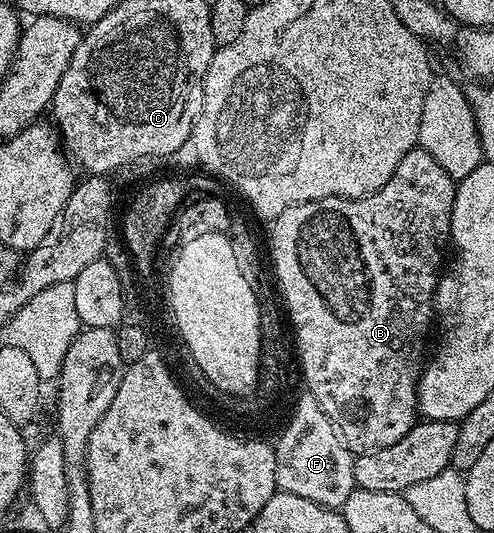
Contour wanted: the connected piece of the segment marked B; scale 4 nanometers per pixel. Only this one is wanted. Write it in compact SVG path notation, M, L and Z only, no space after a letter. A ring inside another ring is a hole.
M418 146L403 154L403 162L395 166L395 174L391 174L391 178L378 192L354 200L332 196L315 202L303 202L283 210L283 214L272 217L273 229L269 232L269 252L273 255L273 268L277 271L277 280L281 283L281 292L285 295L289 316L293 319L293 332L297 335L295 352L299 357L299 368L301 364L301 372L305 375L305 384L309 387L306 388L308 395L316 398L327 418L331 418L331 422L337 427L345 445L354 454L374 452L383 450L383 446L392 446L418 423L417 384L421 380L421 369L427 356L425 339L429 336L429 323L432 325L435 320L437 281L443 271L441 251L444 248L446 251L450 243L451 210L456 193L455 181L435 162L435 158L431 158L431 154L427 154Z

